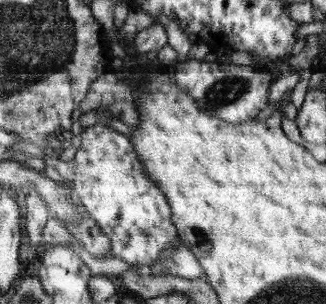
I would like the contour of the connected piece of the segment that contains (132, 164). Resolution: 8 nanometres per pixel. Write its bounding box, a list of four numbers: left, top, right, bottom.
[45,124,180,268]

